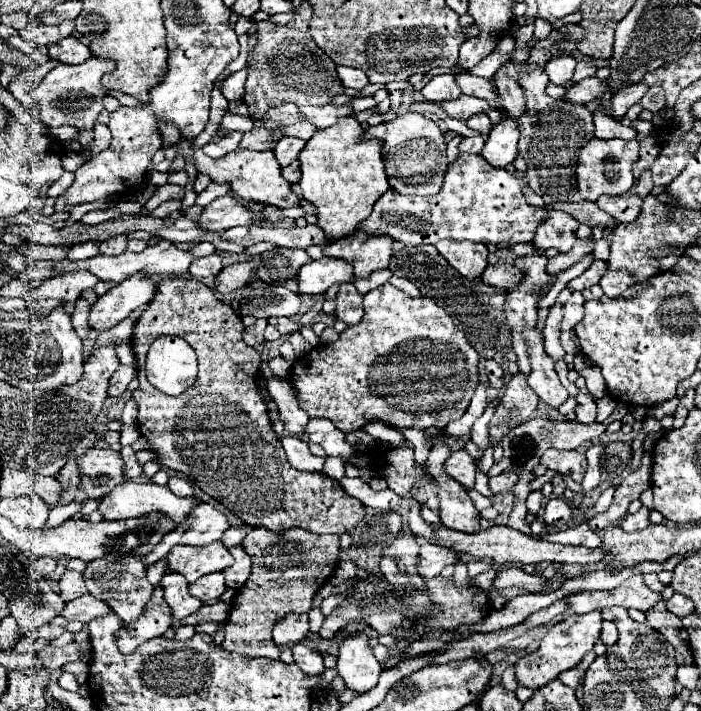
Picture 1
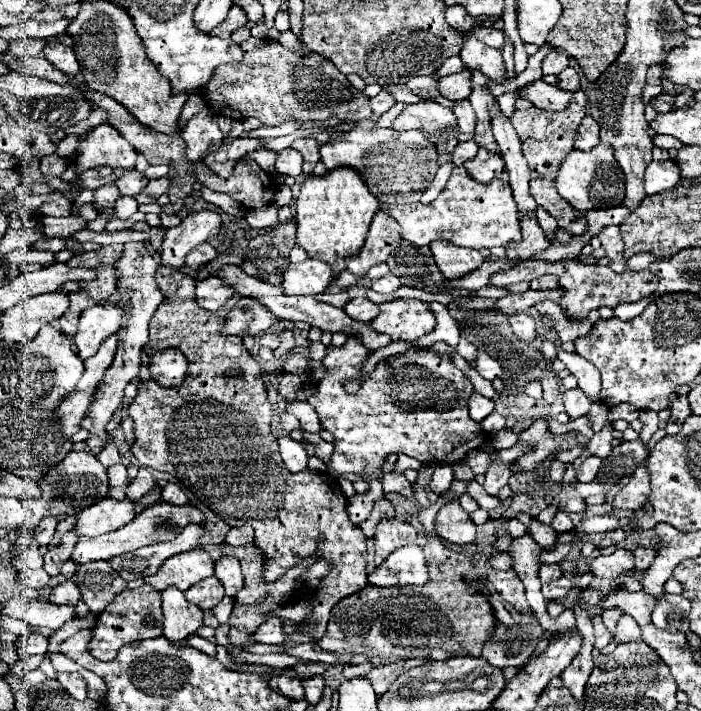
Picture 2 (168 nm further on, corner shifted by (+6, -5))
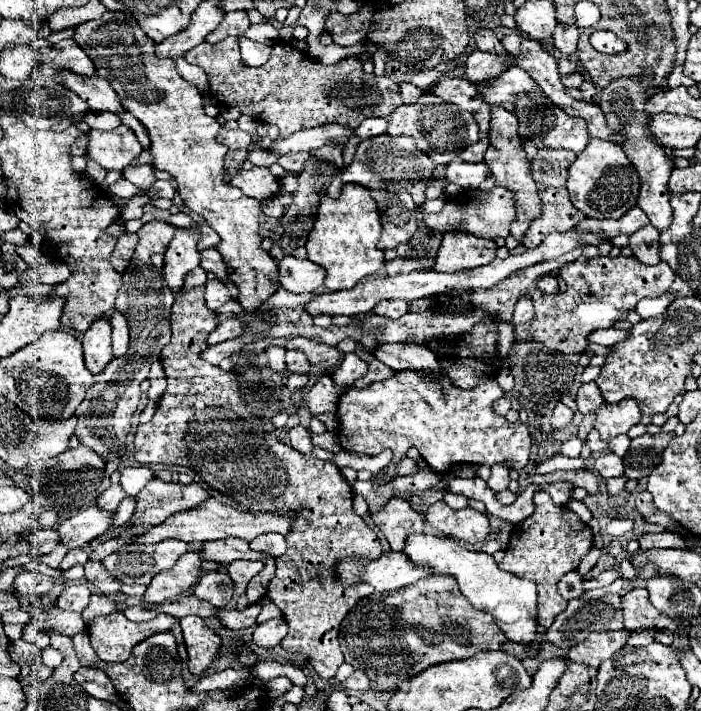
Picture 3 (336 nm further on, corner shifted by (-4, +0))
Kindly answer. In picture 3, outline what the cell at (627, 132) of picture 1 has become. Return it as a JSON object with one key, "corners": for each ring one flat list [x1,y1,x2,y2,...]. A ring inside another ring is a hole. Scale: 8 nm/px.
{"corners":[[543,93,539,95,523,95,515,103,515,115,519,115,519,137,533,137,543,147,565,147,575,153,581,153,589,143,587,121,581,117,567,115,561,107,553,105]]}

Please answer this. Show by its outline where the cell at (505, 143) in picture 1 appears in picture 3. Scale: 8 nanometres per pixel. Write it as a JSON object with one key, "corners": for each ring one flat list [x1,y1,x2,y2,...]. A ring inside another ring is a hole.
{"corners":[[455,157,449,165,447,165,447,177,451,183,457,183,463,189,477,189,485,177,489,175,489,165,487,161,481,163,465,163,459,157]]}

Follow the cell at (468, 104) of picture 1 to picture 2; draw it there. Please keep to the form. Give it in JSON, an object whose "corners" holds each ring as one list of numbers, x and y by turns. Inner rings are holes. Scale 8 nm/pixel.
{"corners":[[423,100,407,106,393,122,393,130,423,130,433,140,437,154,451,154,459,144,459,128,453,112,437,102]]}

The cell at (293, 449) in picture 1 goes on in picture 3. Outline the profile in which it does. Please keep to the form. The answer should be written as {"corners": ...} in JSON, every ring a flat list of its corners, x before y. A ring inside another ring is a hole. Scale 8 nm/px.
{"corners":[[295,425,291,431,289,431,289,437,291,437,291,447,297,449,299,453,307,453,311,451,311,441,309,441,309,431,301,425]]}

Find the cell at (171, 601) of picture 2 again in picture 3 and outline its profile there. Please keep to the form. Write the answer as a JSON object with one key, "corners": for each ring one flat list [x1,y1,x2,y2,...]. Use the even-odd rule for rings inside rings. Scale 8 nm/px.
{"corners":[[197,615,181,617,179,623,183,629,187,653,189,653,189,663,191,663,189,669,191,673,201,673,211,665,213,657,219,653,221,639]]}

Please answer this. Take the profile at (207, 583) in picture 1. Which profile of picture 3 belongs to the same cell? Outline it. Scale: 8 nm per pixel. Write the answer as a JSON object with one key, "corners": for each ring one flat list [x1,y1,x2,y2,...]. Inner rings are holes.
{"corners":[[209,571,205,573,199,583,195,585,193,593,203,599,203,601,209,601,211,605,223,609,231,597,233,597,233,583,231,583,231,577,227,573,221,573,221,571]]}

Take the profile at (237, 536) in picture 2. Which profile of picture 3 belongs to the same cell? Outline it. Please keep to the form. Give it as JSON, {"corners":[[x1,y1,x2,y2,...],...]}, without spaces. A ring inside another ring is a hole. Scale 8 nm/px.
{"corners":[[269,533,269,535,259,535,249,543,257,551,267,551,269,555,277,557,285,551,285,537,279,533]]}

